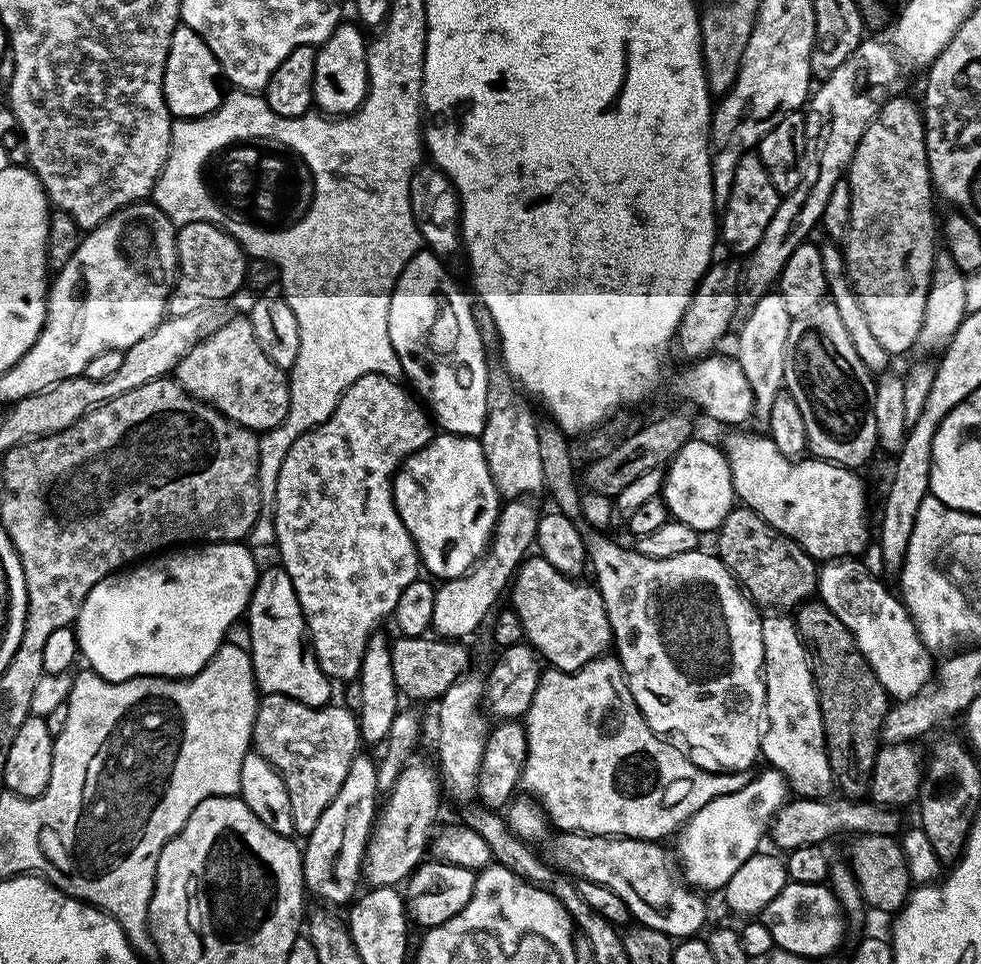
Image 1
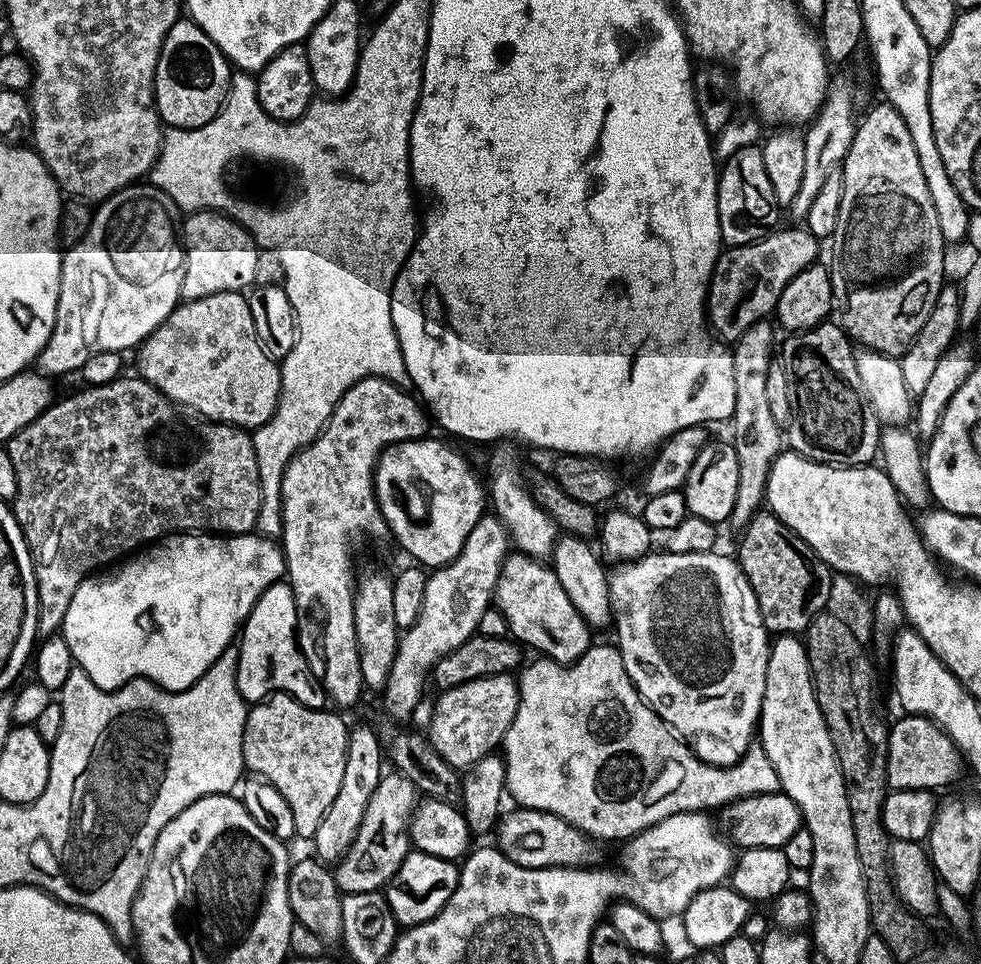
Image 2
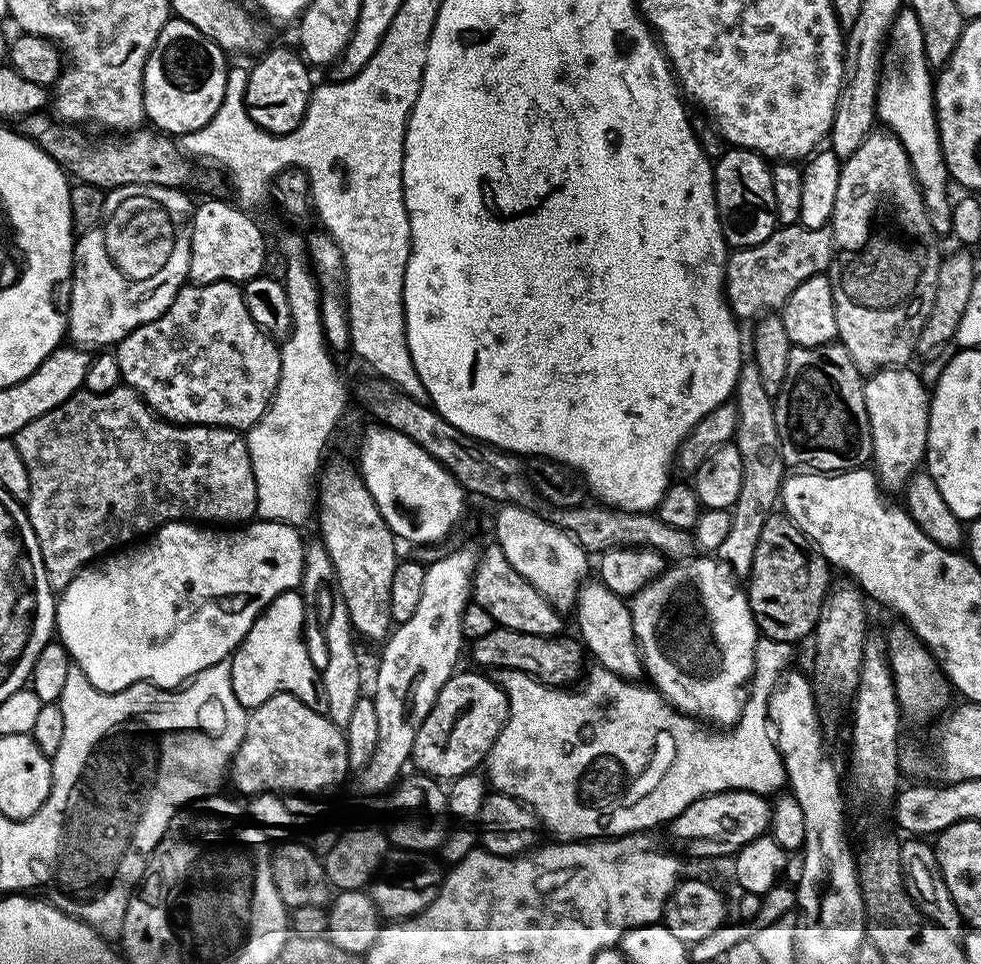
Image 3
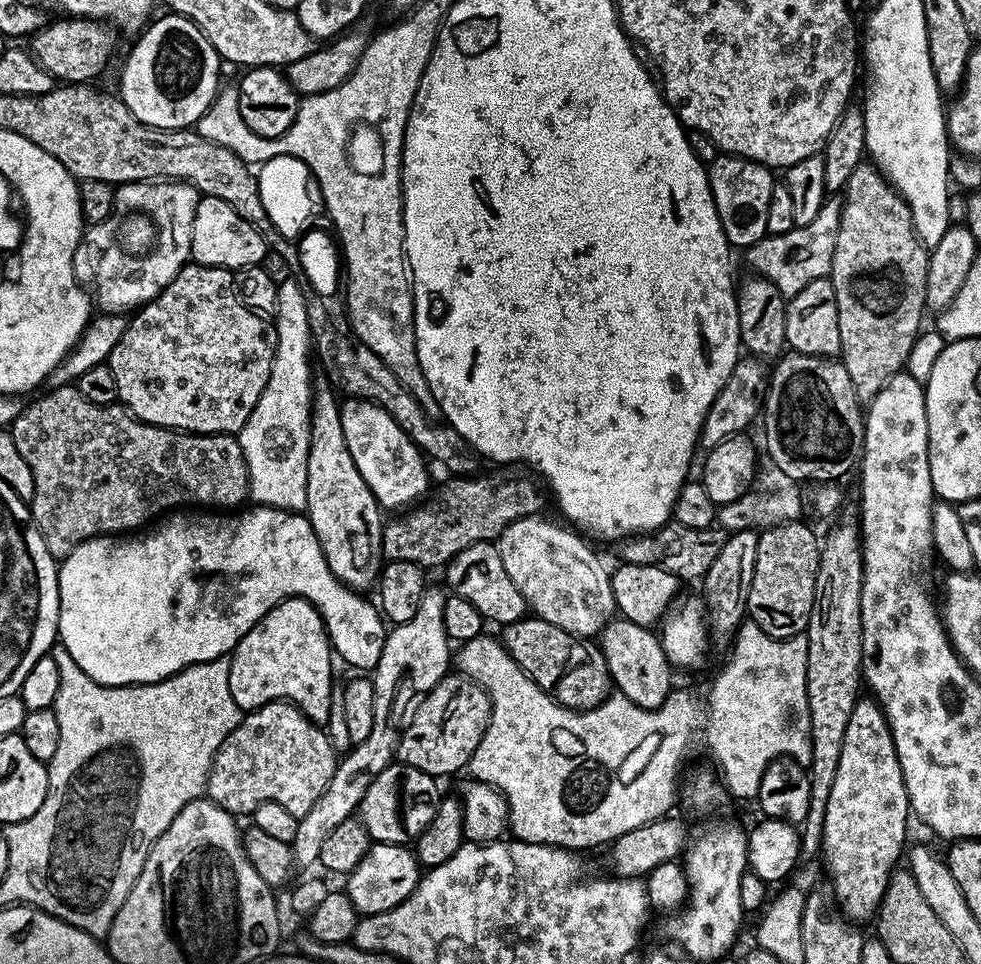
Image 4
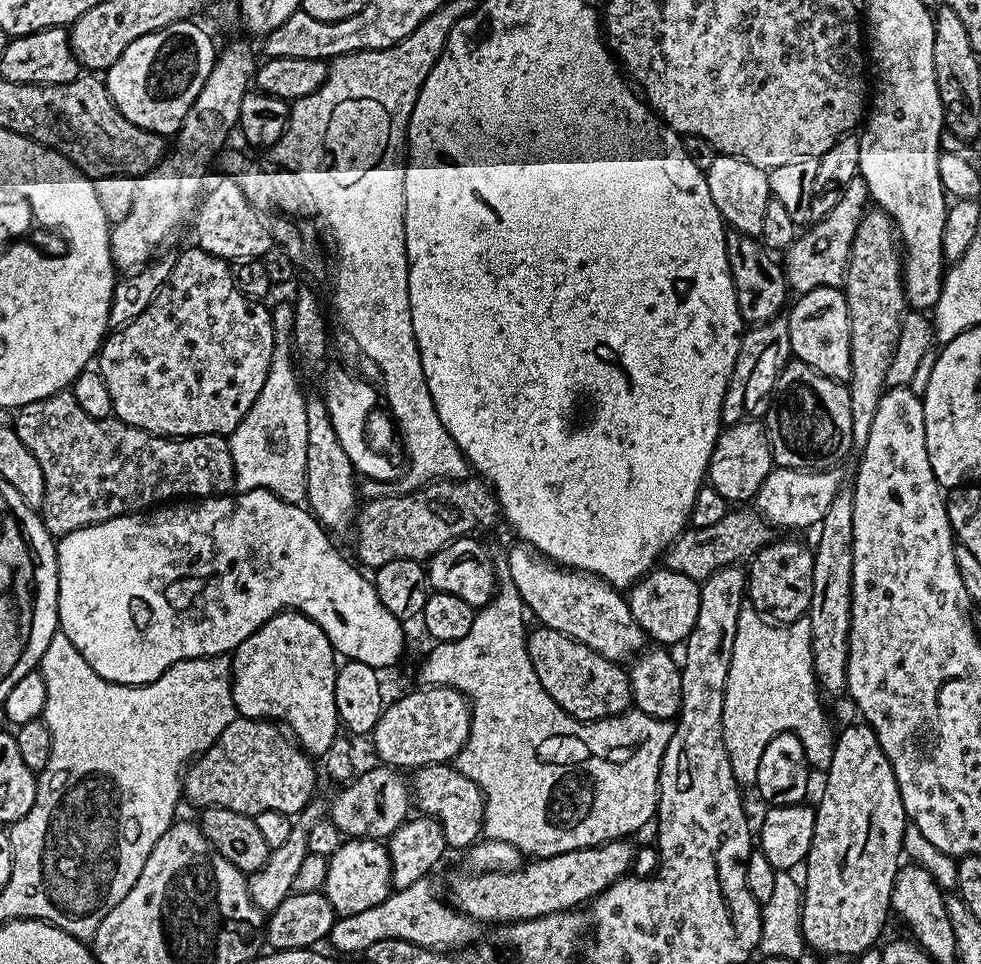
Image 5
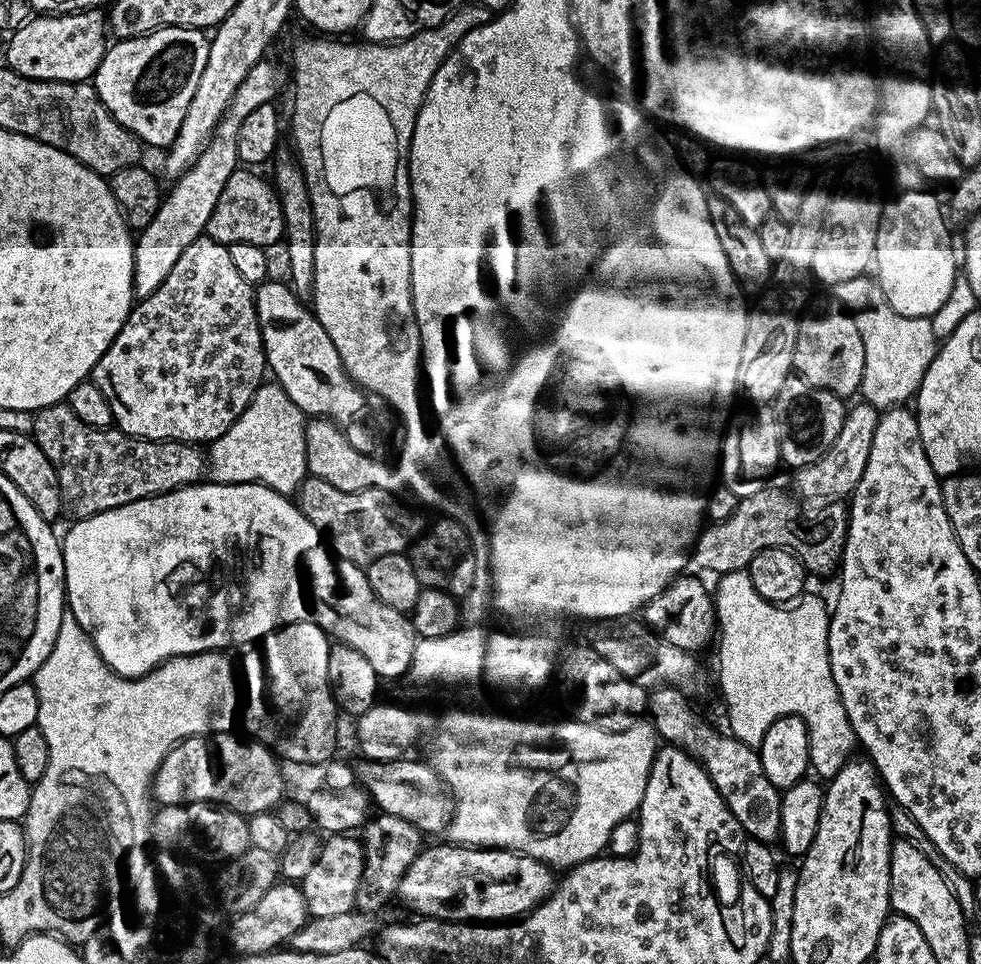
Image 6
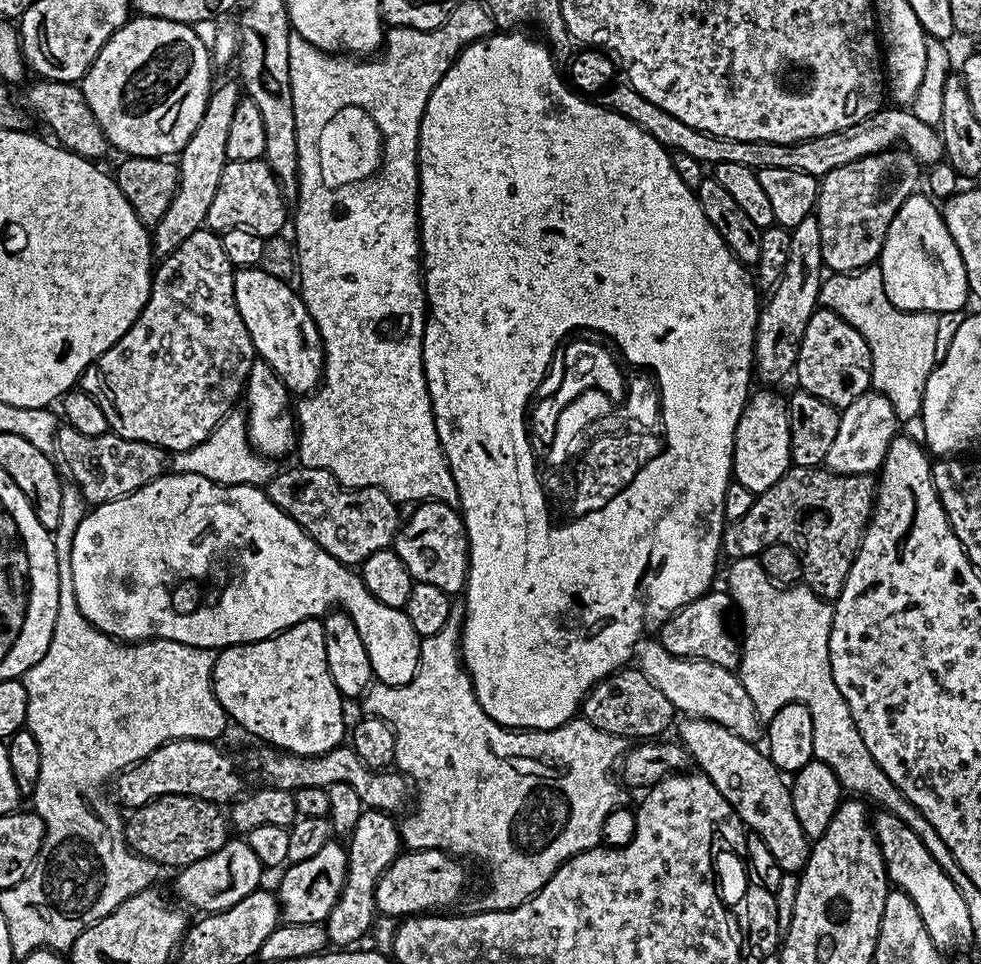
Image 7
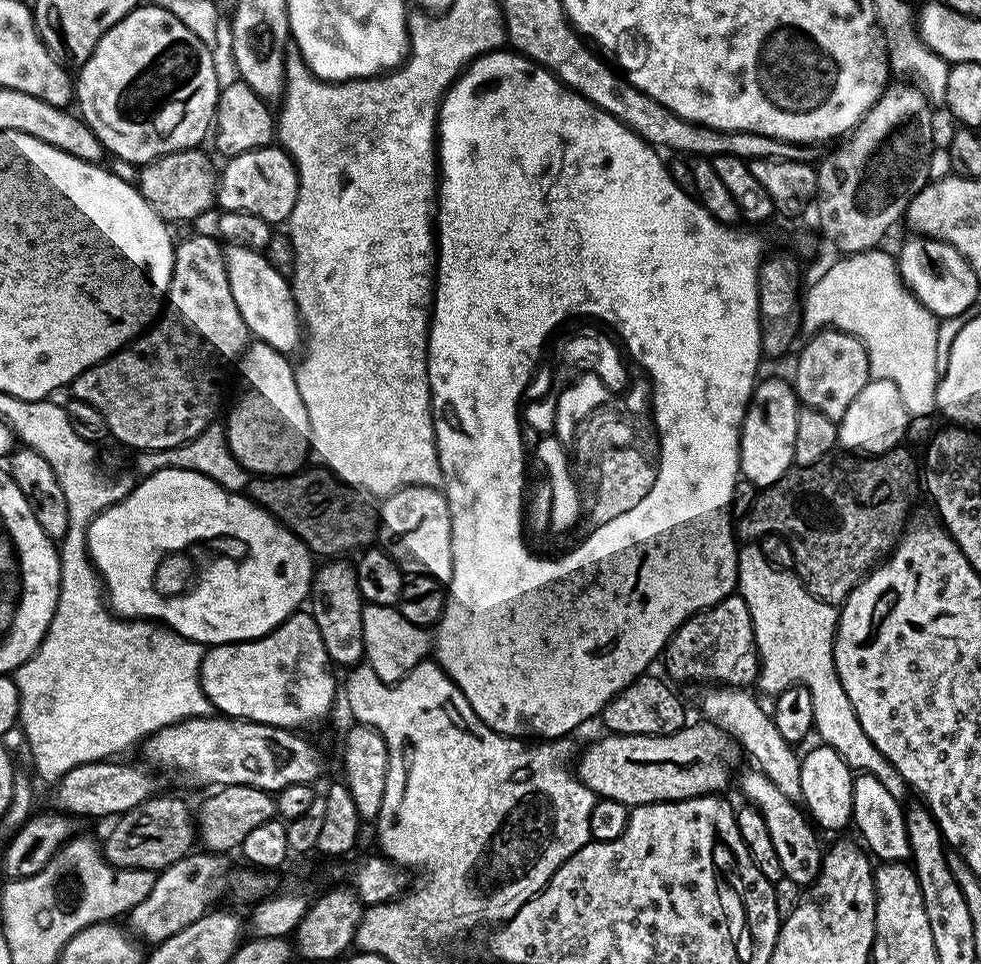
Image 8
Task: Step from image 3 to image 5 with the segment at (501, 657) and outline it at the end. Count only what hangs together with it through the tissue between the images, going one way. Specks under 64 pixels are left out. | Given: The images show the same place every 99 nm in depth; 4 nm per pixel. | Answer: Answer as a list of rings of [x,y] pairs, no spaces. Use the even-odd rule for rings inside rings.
[[[536,626],[536,629],[528,632],[528,653],[534,674],[538,674],[538,682],[542,682],[546,694],[554,698],[554,702],[567,716],[595,722],[621,716],[633,707],[629,673],[619,663],[607,660],[582,642],[558,630]]]

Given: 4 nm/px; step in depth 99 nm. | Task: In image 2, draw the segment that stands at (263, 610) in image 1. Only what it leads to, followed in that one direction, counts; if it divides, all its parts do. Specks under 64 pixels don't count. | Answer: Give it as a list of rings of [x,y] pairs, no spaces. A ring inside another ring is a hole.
[[[277,582],[258,598],[242,625],[238,636],[240,657],[236,667],[236,685],[245,702],[263,700],[278,692],[286,692],[307,708],[324,708],[326,693],[312,677],[312,668],[296,645],[296,615],[298,609],[292,585]]]

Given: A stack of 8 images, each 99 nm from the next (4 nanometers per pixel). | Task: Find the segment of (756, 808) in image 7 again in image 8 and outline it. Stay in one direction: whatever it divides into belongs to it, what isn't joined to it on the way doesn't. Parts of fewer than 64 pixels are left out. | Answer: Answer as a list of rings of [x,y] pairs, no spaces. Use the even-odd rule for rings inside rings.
[[[759,770],[744,772],[740,776],[740,792],[745,796],[747,803],[753,808],[757,808],[766,818],[766,830],[770,830],[770,838],[774,842],[774,854],[778,854],[778,862],[782,862],[784,879],[807,886],[816,881],[820,874],[820,861],[822,859],[822,847],[817,829],[811,819],[806,815],[805,809],[791,800],[778,786]]]

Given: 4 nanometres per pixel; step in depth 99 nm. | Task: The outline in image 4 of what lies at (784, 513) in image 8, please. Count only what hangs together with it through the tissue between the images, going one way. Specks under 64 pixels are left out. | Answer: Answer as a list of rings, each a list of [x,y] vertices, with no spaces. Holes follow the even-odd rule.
[[[669,522],[652,532],[642,532],[619,541],[618,548],[621,556],[619,559],[626,564],[658,566],[666,570],[666,574],[674,574],[682,582],[688,580],[700,582],[710,570],[714,558],[718,558],[725,539],[726,533],[719,526],[706,530],[690,530],[690,526]]]

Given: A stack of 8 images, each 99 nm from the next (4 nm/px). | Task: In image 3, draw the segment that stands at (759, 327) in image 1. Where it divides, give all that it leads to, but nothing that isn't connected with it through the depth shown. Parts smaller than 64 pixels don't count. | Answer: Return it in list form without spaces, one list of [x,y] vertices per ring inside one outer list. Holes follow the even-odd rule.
[[[754,362],[741,363],[734,403],[738,414],[734,443],[738,454],[742,454],[742,490],[738,490],[736,503],[730,509],[730,530],[722,541],[718,556],[729,565],[733,577],[746,578],[754,562],[758,534],[762,534],[766,518],[777,511],[786,465],[778,442],[778,422],[774,422],[774,400],[766,394],[762,386],[762,374],[758,374],[758,366]]]

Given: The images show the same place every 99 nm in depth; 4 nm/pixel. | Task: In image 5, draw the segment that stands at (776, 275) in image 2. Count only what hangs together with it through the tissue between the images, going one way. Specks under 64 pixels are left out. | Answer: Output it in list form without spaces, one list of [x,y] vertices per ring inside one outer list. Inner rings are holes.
[[[857,178],[850,182],[850,186],[846,186],[846,194],[842,194],[838,206],[834,206],[830,214],[804,230],[809,232],[801,231],[797,235],[796,241],[782,256],[784,277],[788,279],[788,287],[793,293],[809,292],[815,288],[840,288],[843,285],[844,275],[848,273],[852,243],[858,234],[858,226],[864,213],[869,211],[869,208],[868,187],[864,180]]]

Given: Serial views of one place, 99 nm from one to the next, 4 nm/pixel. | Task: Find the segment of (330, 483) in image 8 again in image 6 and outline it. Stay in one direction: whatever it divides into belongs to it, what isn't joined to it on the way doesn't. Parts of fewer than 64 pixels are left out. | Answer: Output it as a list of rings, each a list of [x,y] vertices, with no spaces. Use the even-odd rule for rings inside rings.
[[[309,475],[294,493],[296,507],[314,522],[329,549],[339,559],[367,566],[385,554],[407,553],[421,535],[420,520],[393,493],[377,488],[347,492],[330,486],[322,478]]]

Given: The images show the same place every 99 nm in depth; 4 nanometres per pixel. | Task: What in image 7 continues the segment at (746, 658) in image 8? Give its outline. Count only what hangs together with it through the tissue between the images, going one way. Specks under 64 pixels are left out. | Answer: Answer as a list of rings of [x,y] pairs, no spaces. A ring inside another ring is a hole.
[[[709,590],[680,608],[660,629],[658,641],[670,654],[680,656],[682,659],[705,660],[716,663],[718,666],[731,670],[739,669],[741,637],[732,629],[732,616],[734,605],[731,595],[727,591]]]

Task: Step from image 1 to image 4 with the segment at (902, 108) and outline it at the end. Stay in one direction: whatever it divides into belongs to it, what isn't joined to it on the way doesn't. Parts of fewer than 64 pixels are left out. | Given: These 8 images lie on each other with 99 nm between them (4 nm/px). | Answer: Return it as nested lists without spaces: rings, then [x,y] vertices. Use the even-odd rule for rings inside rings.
[[[871,163],[859,164],[850,174],[850,182],[845,186],[842,193],[844,209],[840,211],[840,225],[838,226],[838,238],[834,246],[834,262],[832,263],[831,281],[836,295],[836,305],[838,306],[838,334],[840,335],[839,359],[844,365],[846,374],[850,374],[850,382],[854,382],[854,394],[860,399],[861,405],[867,406],[872,403],[872,399],[890,382],[890,378],[905,367],[908,355],[912,352],[912,347],[916,344],[916,335],[920,332],[920,323],[926,317],[926,278],[928,277],[928,253],[929,249],[918,238],[914,230],[914,222],[910,214],[910,206],[899,196],[896,189],[889,184],[888,179],[881,174],[880,169]]]

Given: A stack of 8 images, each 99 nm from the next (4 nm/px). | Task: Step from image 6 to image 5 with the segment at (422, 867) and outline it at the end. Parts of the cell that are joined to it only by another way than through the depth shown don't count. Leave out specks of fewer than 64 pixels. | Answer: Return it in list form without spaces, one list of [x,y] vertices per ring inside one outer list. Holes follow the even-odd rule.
[[[628,838],[609,840],[593,848],[536,858],[528,865],[525,863],[503,870],[467,870],[453,878],[450,903],[456,911],[463,912],[481,925],[507,926],[519,920],[536,920],[555,912],[571,912],[579,909],[579,904],[587,905],[602,890],[629,875],[634,864],[632,842]]]

